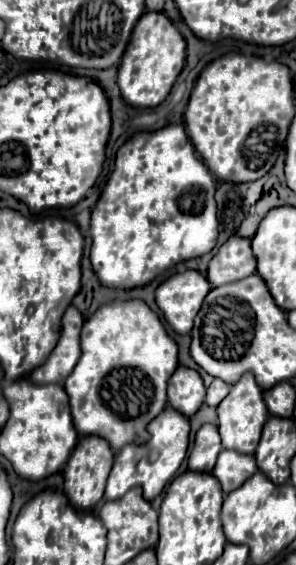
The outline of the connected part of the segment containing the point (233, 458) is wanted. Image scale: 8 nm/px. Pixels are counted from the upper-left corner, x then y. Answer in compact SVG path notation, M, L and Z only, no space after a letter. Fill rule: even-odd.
M222 450L212 474L218 478L224 494L236 490L258 470L252 454L240 454L234 450Z

